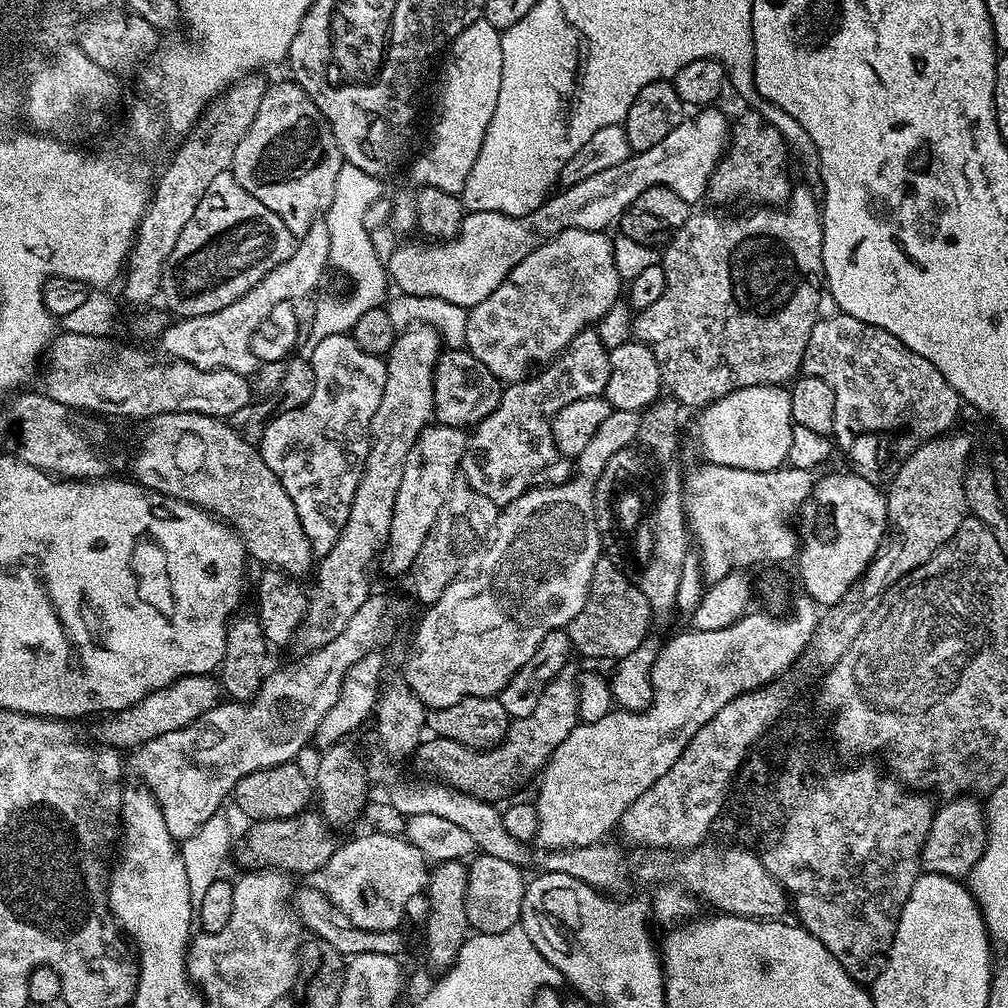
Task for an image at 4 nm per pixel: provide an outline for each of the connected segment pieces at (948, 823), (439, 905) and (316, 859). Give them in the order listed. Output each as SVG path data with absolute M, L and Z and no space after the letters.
M968 794L951 797L941 804L944 805L935 809L932 826L920 852L920 867L924 872L962 880L972 871L985 850L986 808L979 799Z
M441 860L429 871L426 887L428 917L424 920L424 940L428 943L428 964L447 970L456 963L458 950L470 935L466 918L466 882L468 864L463 860Z
M305 810L285 820L255 821L250 828L252 829L245 834L244 841L240 844L240 860L245 864L243 867L248 870L274 868L277 872L289 874L297 872L300 876L308 876L311 872L320 874L323 873L326 862L330 862L330 858L338 845L338 838L335 836L337 833L334 828L316 810Z

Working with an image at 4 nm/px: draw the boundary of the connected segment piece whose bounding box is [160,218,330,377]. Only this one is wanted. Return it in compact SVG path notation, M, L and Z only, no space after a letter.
M318 219L293 247L292 255L280 263L247 291L237 302L214 310L214 314L177 319L163 329L160 344L174 360L185 360L202 370L228 370L239 376L251 377L258 361L251 352L251 339L258 326L266 321L272 309L281 302L296 302L309 297L330 264L330 234L327 221Z

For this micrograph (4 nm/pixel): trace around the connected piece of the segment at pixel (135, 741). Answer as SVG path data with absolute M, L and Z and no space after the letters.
M215 675L184 676L170 686L162 686L162 690L154 690L146 694L134 706L121 712L111 713L104 724L105 745L117 750L135 750L141 744L150 742L150 738L158 738L162 734L170 734L170 730L182 730L195 724L202 714L215 708L222 700L222 684Z

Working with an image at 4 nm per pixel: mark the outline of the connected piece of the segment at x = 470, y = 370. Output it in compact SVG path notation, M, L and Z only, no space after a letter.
M441 351L432 383L432 410L435 423L463 429L475 426L496 409L501 391L501 381L497 380L494 374L490 374L490 370L486 370L486 366L482 366L482 362L478 362L478 358L474 358L471 352Z

